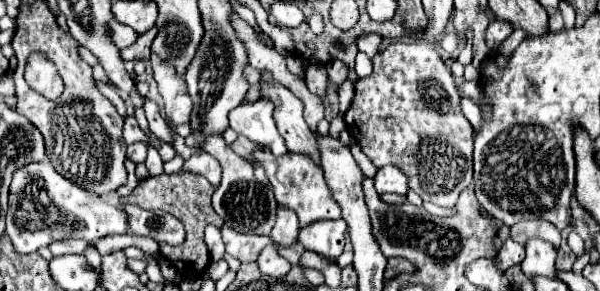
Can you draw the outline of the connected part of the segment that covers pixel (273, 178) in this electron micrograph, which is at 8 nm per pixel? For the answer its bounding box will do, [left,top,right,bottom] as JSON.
[253,149,341,229]

